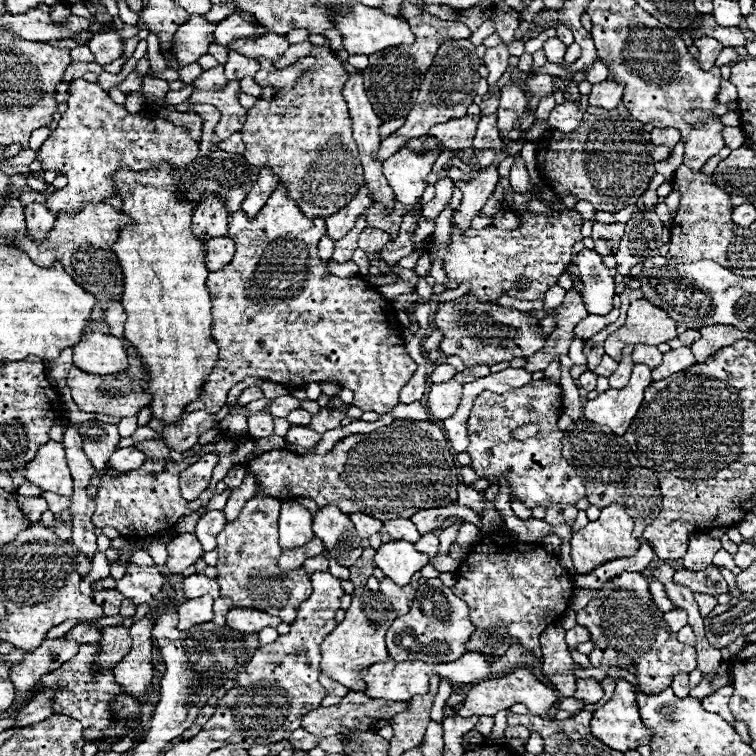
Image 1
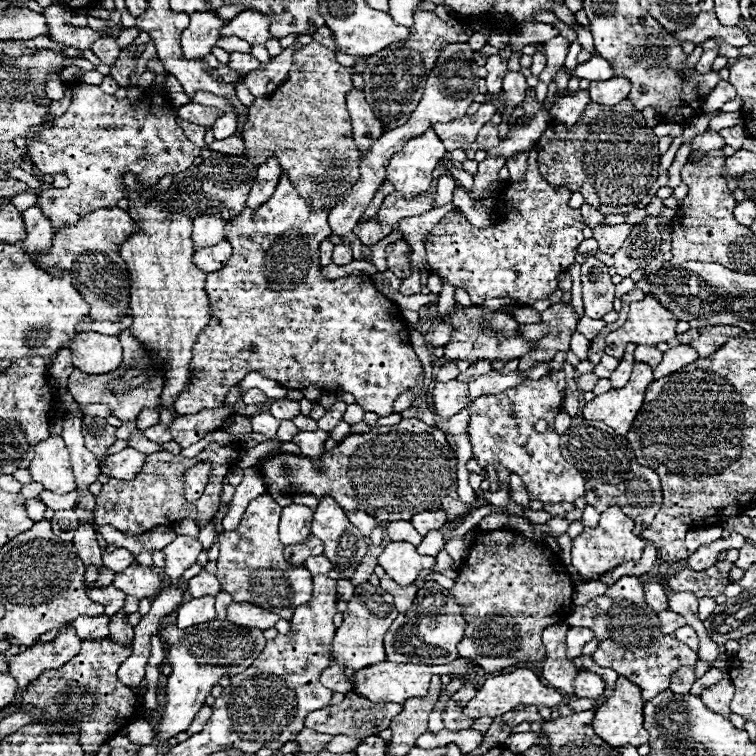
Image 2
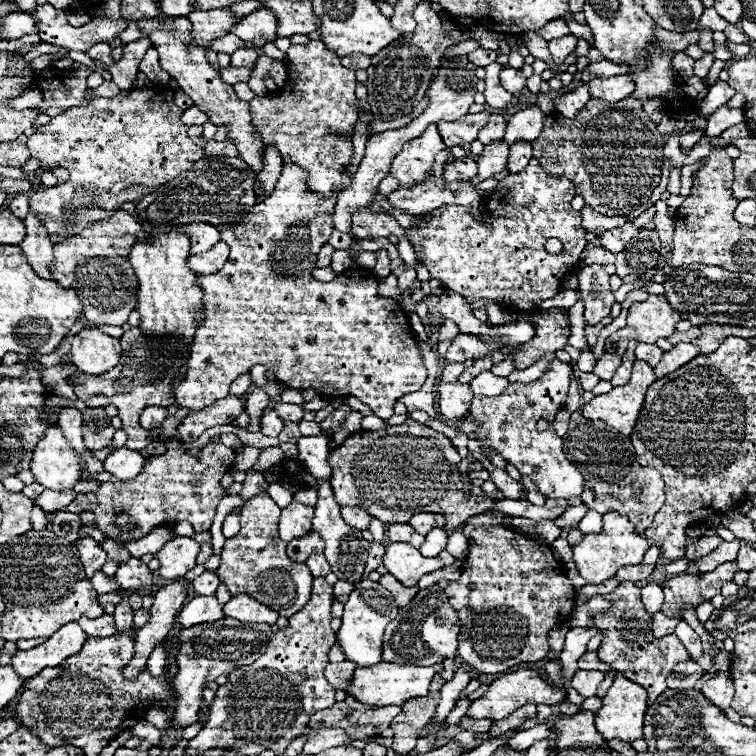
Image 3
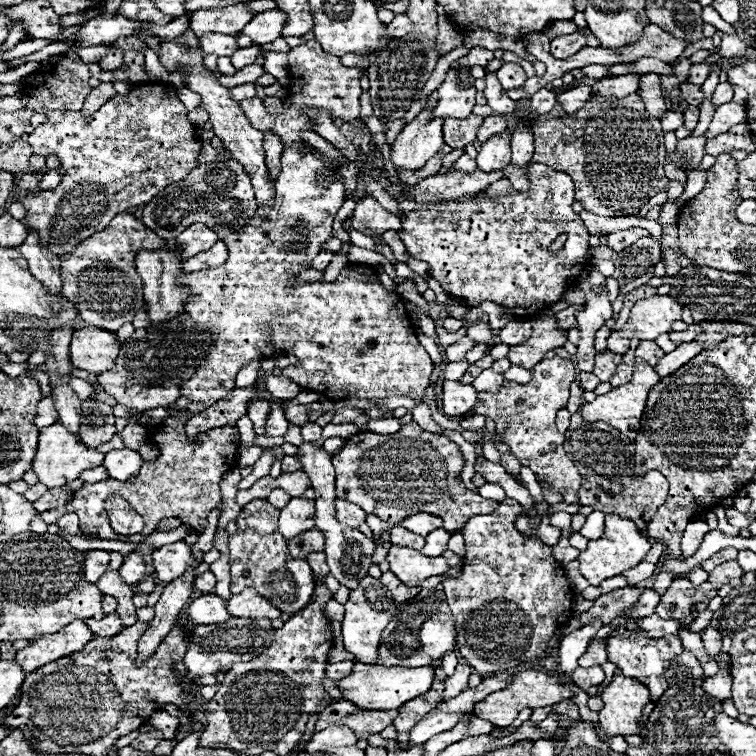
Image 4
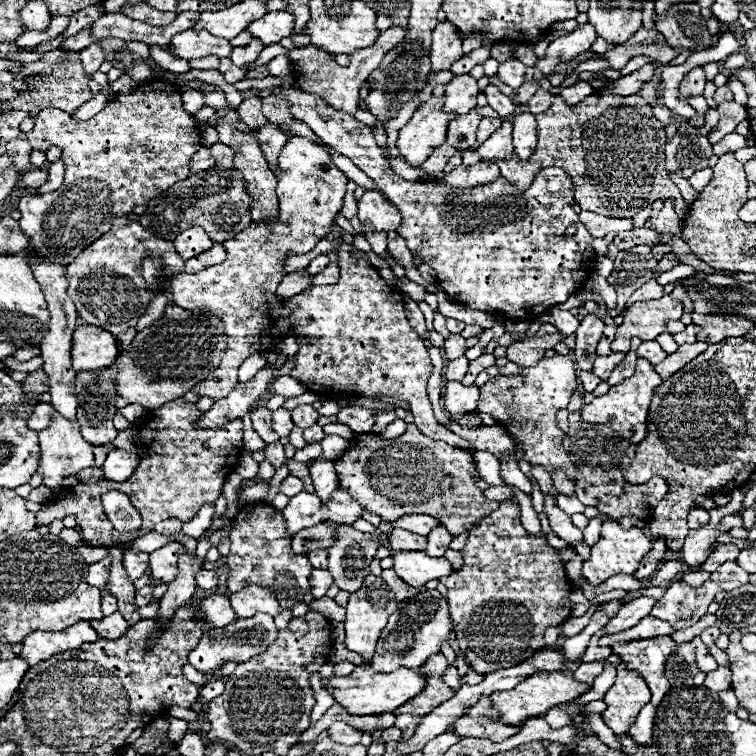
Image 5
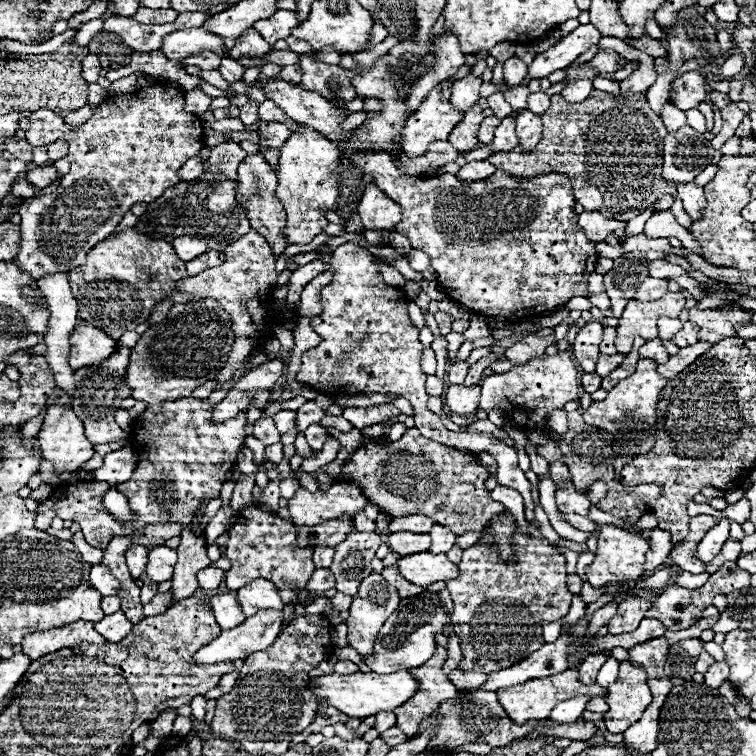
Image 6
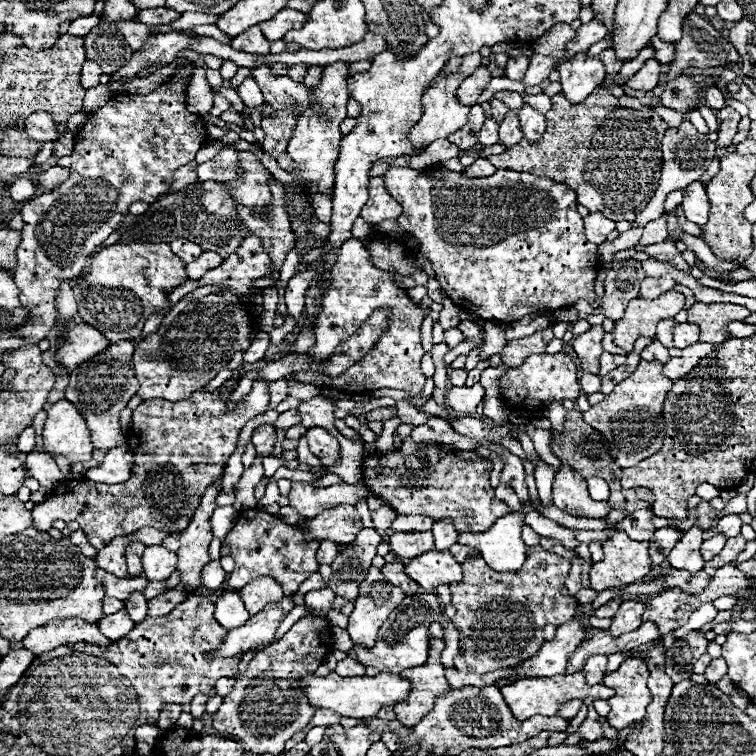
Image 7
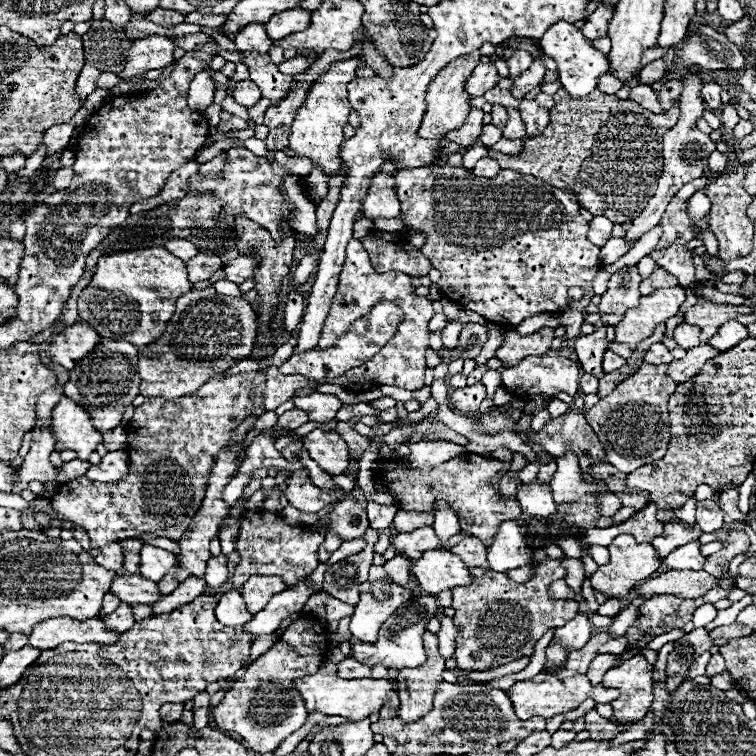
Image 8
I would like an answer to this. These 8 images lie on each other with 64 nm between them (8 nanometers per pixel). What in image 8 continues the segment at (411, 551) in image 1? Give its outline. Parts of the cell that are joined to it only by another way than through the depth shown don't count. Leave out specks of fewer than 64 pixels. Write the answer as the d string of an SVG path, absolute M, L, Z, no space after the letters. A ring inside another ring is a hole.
M428 550L412 562L412 572L426 594L438 594L442 590L472 584L470 568L448 550Z

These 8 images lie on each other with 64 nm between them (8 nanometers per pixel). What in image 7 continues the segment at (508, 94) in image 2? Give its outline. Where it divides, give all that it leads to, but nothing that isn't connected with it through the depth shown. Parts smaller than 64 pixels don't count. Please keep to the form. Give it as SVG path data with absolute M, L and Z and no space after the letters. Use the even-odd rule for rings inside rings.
M528 56L510 58L508 64L506 64L506 78L510 78L510 80L522 80L528 64L530 64L530 58Z

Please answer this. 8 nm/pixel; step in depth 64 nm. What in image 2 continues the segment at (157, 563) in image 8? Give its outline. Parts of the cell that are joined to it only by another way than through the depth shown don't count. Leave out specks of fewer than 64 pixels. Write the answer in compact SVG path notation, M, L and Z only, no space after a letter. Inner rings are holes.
M176 536L164 550L164 574L170 578L180 578L184 570L196 564L198 554L202 552L202 544L190 536Z

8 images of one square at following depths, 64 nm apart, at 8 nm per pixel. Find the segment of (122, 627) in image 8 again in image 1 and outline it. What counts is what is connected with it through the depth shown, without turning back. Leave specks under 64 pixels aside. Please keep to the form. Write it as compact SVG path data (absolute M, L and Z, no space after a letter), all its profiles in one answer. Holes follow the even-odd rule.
M78 620L78 624L66 634L68 638L76 640L78 644L94 644L102 638L102 630L92 624L94 620Z

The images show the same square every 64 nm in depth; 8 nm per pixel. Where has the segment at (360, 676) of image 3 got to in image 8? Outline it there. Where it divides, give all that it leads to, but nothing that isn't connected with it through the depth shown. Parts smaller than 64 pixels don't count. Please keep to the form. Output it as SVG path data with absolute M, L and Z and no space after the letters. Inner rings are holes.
M312 674L302 676L300 680L294 680L294 688L300 692L300 698L306 702L308 712L322 712L326 716L342 716L348 720L364 720L370 714L378 712L382 702L388 700L390 690L394 688L392 682L386 678L374 680L374 678L360 678L360 680L342 680L332 674Z

